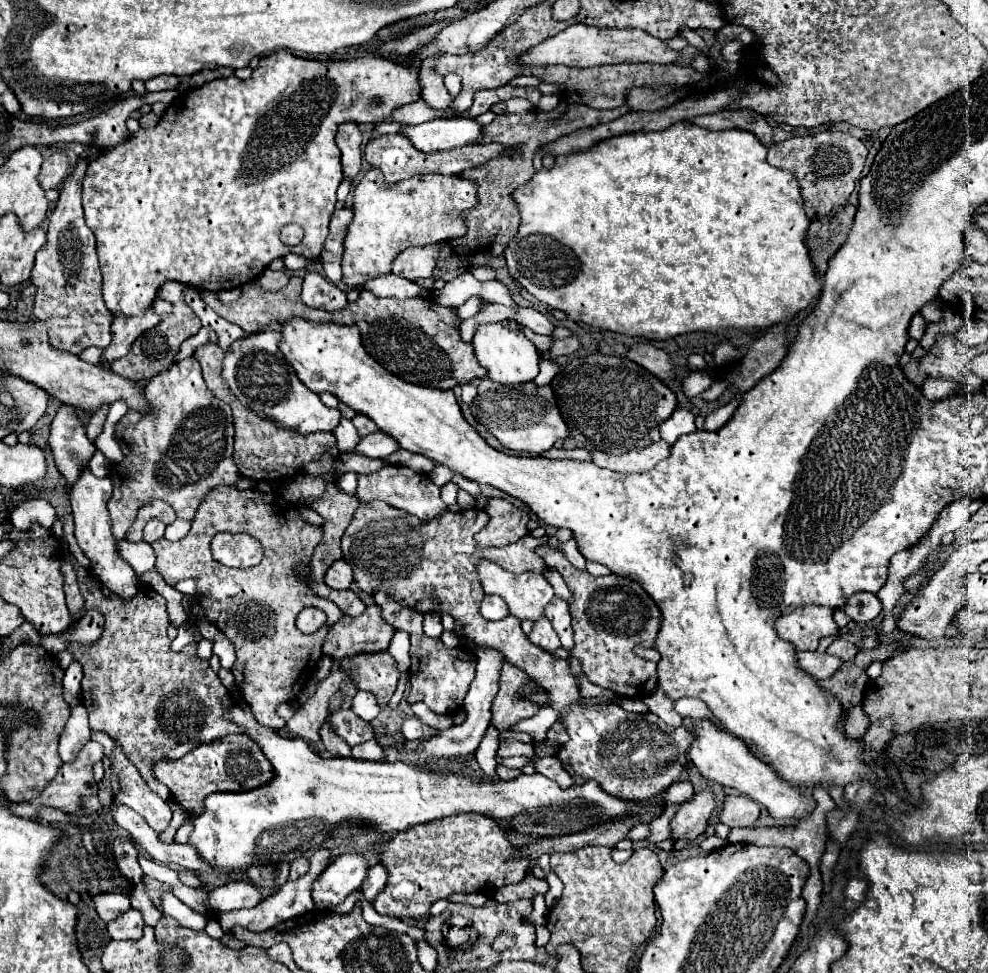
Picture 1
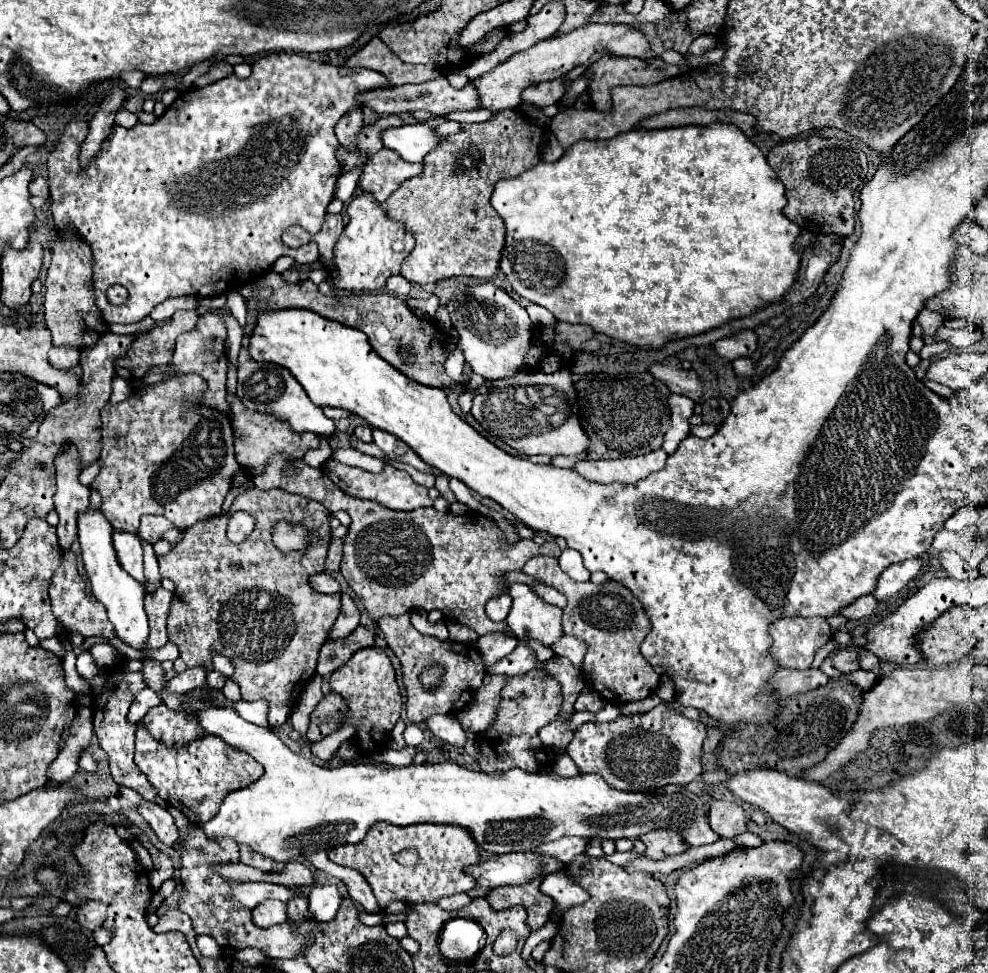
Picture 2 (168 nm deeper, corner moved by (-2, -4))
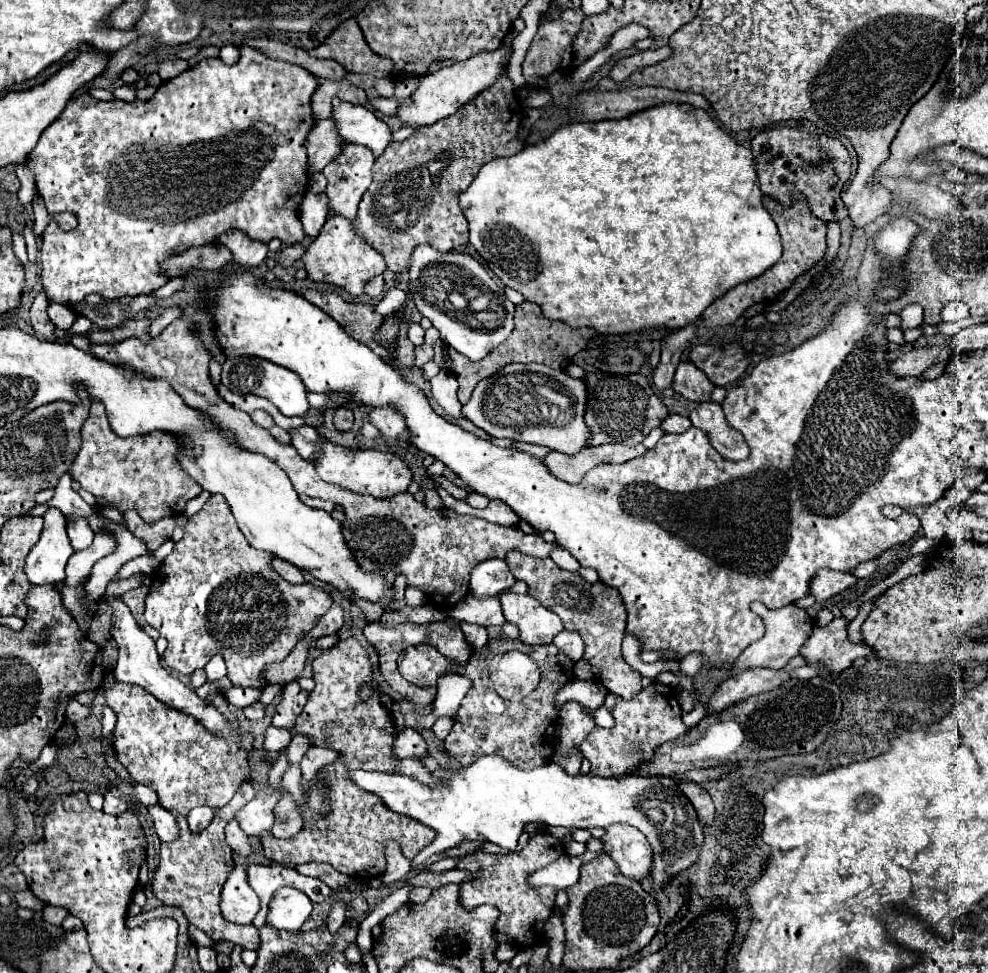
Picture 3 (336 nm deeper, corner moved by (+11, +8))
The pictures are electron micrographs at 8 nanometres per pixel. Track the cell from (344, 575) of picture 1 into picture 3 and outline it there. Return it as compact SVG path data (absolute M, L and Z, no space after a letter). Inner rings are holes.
M272 559L272 569L276 569L276 573L286 579L288 583L306 583L304 581L304 575L298 567L290 565L288 561L282 561L282 559Z

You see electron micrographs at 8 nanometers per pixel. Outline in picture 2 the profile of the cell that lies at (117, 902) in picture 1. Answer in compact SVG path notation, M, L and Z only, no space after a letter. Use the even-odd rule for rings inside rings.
M87 901L77 911L77 921L87 929L97 929L105 921L105 905L99 901Z

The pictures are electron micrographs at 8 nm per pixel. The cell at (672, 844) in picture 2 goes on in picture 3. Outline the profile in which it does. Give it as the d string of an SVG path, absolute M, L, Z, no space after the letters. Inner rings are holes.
M610 825L600 837L606 853L616 861L624 877L642 881L650 873L652 847L646 837L630 825Z

